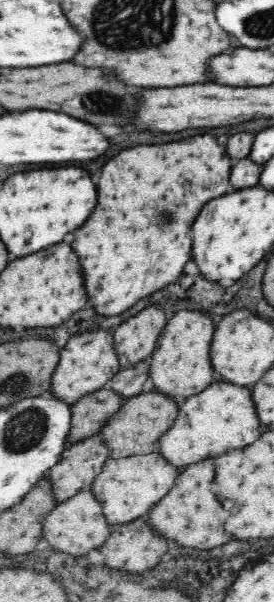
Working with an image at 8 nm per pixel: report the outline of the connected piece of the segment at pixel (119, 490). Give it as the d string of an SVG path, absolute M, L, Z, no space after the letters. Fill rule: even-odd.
M134 453L129 457L108 460L91 484L90 490L101 504L104 516L110 524L129 523L141 515L147 515L149 509L169 493L177 475L177 467L169 465L161 453Z

